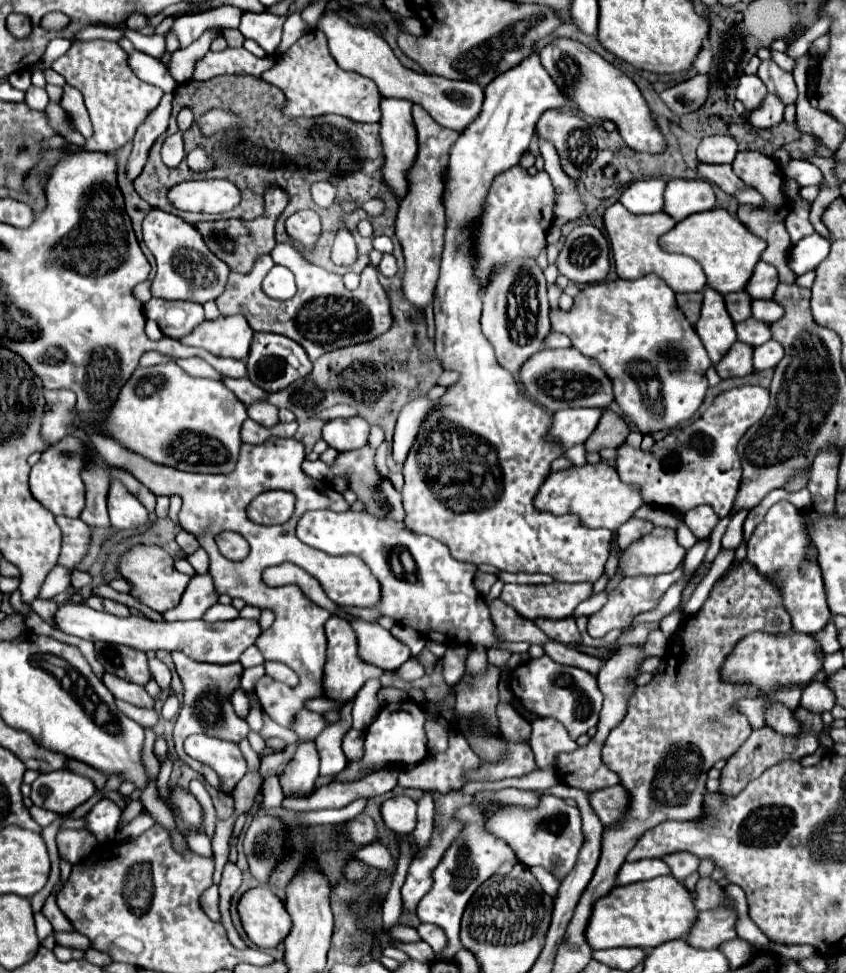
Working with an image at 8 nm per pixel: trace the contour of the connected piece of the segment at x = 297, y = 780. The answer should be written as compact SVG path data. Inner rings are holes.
M312 741L298 745L292 761L279 776L286 799L304 799L314 793L319 776L320 758Z

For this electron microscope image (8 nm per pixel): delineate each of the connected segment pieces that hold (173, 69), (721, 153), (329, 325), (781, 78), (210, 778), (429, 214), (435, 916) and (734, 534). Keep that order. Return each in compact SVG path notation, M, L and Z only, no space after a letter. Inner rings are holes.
M206 29L204 37L196 39L192 45L188 45L186 49L178 49L172 53L170 61L166 63L168 73L172 73L172 77L178 83L184 83L192 77L194 71L194 63L204 57L204 53L210 49L210 41L214 41L218 37L218 33L214 29Z
M704 137L698 145L700 163L730 165L738 153L738 145L732 137Z
M291 242L277 243L270 255L260 255L254 261L250 273L246 275L230 273L224 293L216 299L216 305L222 315L242 313L254 331L270 331L294 339L306 349L312 361L328 351L360 341L370 341L390 329L392 325L390 301L382 285L378 283L376 269L372 265L368 265L364 273L360 273L358 289L348 291L340 275L328 273L322 267L306 263ZM272 263L288 267L290 270L294 269L298 291L292 299L276 301L262 293L260 285L266 273L272 269Z
M772 59L762 61L758 75L762 83L768 87L768 93L776 93L776 97L780 97L784 105L794 105L798 101L798 89L796 89L792 73L782 71Z
M172 653L172 659L178 667L178 675L184 683L184 701L182 701L182 711L178 715L176 727L174 727L174 743L176 743L176 753L182 761L186 761L192 769L196 769L198 773L204 775L204 779L212 785L218 787L218 775L208 765L202 765L196 759L190 759L184 753L184 739L192 733L204 733L210 737L218 737L218 739L226 739L226 741L234 741L240 743L250 727L244 719L240 719L230 703L230 695L232 691L236 691L240 687L240 677L244 667L240 663L232 663L232 665L208 665L208 663L196 663L192 659L188 659L184 653Z
M413 104L412 116L418 131L418 155L416 163L410 171L410 189L404 201L400 203L398 215L396 215L396 237L402 245L402 255L406 263L406 271L402 277L402 289L404 297L412 301L412 305L418 311L426 311L426 307L432 303L434 291L436 291L436 277L440 273L440 255L444 247L444 229L446 229L446 217L442 207L442 169L448 165L448 153L454 141L458 139L458 133L452 129L446 129L438 125L420 105Z
M504 787L498 791L484 789L484 791L478 791L474 797L476 797L476 801L472 805L464 805L464 809L460 809L460 813L456 813L456 819L464 821L464 829L460 831L460 837L456 837L452 841L452 845L444 851L440 863L432 871L432 881L434 881L432 889L418 903L418 919L426 921L426 923L434 923L446 931L446 937L448 937L448 947L444 951L446 957L454 957L462 949L460 939L458 939L460 917L464 913L468 899L478 889L478 885L482 885L488 877L492 877L502 863L506 863L506 861L510 861L512 865L518 863L514 849L506 841L500 841L500 837L492 837L488 833L488 829L486 829L488 811L500 809L500 807L536 809L536 805L540 805L542 795L538 791Z
M740 509L738 513L734 513L724 537L722 537L722 547L726 549L736 549L742 541L742 525L744 525L744 517L748 515L748 509Z

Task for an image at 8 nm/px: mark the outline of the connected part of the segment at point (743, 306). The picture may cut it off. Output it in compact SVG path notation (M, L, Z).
M744 291L726 293L724 301L726 301L726 309L728 309L728 315L732 317L732 321L738 323L738 321L744 321L752 315L752 311L750 311L752 297L748 297L748 293L744 293Z

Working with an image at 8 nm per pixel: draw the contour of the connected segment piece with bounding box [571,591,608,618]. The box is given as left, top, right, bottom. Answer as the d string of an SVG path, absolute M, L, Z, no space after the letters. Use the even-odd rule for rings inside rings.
M606 591L595 594L590 599L580 603L571 616L577 618L583 615L589 616L596 613L606 604L607 600L608 594Z

